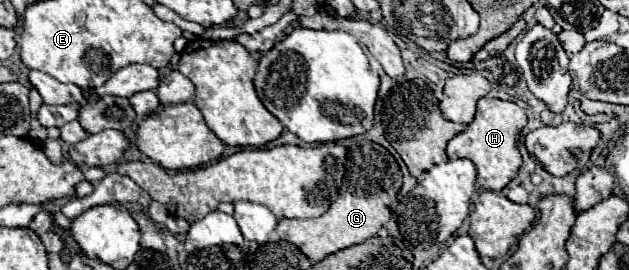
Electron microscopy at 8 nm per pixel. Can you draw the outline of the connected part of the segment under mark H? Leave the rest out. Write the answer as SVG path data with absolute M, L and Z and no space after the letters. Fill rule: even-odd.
M480 98L478 100L478 112L476 118L468 124L468 128L460 134L456 134L448 142L448 158L468 158L474 162L478 170L476 184L484 190L500 192L516 174L522 164L520 152L516 148L516 140L520 136L520 130L526 126L526 112L516 102L504 102L498 98Z

